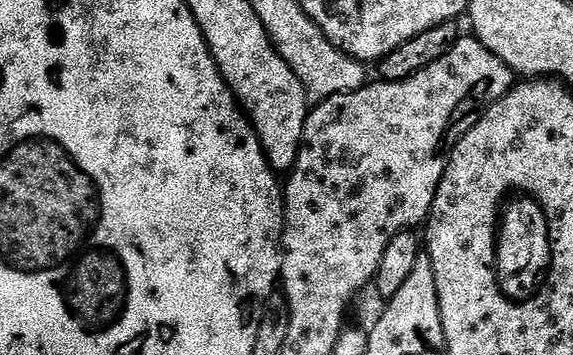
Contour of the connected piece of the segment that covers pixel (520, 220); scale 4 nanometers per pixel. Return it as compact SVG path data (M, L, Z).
M519 195L516 198L516 201L508 200L501 213L495 243L495 267L499 290L511 300L520 302L530 301L535 296L551 267L551 232L542 207L532 197Z

